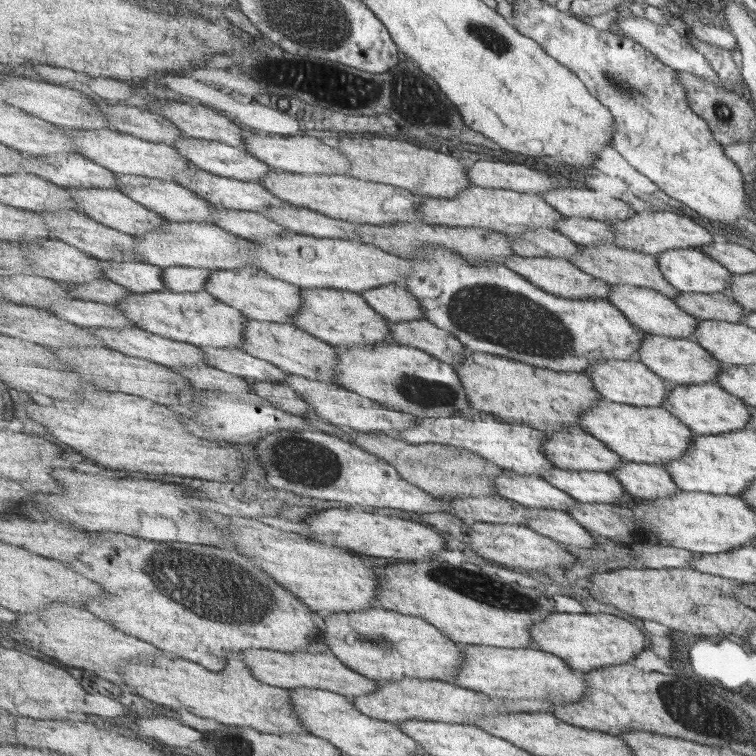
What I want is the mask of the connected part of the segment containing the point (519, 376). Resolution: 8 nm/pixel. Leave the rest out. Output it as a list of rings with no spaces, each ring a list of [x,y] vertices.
[[[470,349],[464,362],[455,368],[471,407],[508,422],[549,424],[549,428],[561,430],[579,425],[579,417],[587,413],[595,401],[604,400],[595,390],[593,379],[585,373],[559,372]]]

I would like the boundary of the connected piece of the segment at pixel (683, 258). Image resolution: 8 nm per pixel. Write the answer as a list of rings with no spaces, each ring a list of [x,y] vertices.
[[[700,248],[666,250],[657,259],[667,280],[683,293],[725,293],[734,280],[734,273]]]

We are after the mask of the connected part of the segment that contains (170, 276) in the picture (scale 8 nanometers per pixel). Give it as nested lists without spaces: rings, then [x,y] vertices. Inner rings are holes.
[[[173,266],[164,269],[166,290],[176,293],[205,291],[212,271],[206,268]]]

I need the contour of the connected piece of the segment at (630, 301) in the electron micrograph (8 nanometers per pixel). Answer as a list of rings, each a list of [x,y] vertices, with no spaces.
[[[610,284],[612,292],[607,300],[611,301],[627,318],[648,334],[670,336],[671,338],[691,339],[700,325],[700,318],[679,307],[675,299],[649,287],[633,286],[631,284]]]

